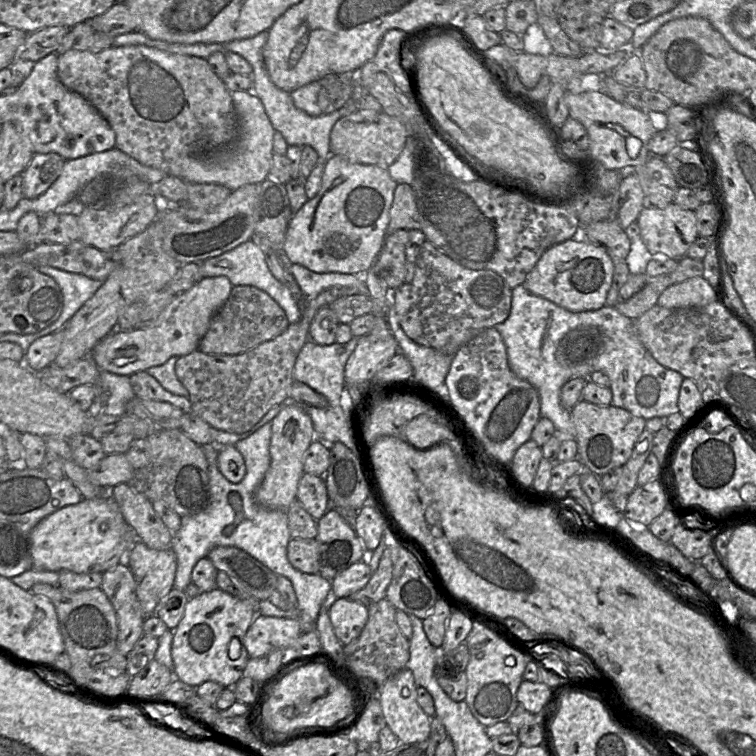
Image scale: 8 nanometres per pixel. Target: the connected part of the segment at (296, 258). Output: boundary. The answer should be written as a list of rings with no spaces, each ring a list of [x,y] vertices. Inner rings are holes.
[[[333,155],[327,161],[325,168],[323,169],[322,182],[317,195],[314,198],[308,200],[302,206],[302,208],[291,217],[284,241],[284,251],[289,262],[301,265],[315,273],[336,272],[343,274],[356,274],[367,272],[379,256],[384,245],[386,229],[390,218],[390,208],[393,202],[394,190],[397,185],[398,184],[389,175],[387,168],[382,168],[377,165],[370,164],[354,164],[350,163],[348,160],[341,156]]]

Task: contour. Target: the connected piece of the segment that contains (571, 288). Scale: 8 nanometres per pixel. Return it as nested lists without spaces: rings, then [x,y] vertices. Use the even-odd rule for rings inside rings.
[[[576,233],[572,239],[549,247],[522,285],[531,294],[545,298],[566,310],[597,310],[606,305],[613,272],[614,262],[605,249],[587,242]]]

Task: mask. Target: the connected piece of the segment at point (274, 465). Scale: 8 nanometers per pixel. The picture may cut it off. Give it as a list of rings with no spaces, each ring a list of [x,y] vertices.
[[[298,403],[287,404],[271,423],[271,464],[255,492],[255,499],[265,508],[286,510],[297,499],[298,484],[304,473],[304,455],[315,440],[315,431],[310,416]]]

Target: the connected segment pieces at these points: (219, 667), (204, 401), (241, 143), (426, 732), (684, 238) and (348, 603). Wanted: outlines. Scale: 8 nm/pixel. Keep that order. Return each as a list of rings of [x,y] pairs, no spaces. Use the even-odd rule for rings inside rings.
[[[218,588],[189,599],[185,606],[184,615],[174,630],[171,647],[175,679],[193,687],[198,687],[206,681],[219,683],[225,688],[236,685],[243,676],[243,671],[249,660],[243,639],[256,615],[248,601],[238,599]]]
[[[331,287],[322,291],[320,294],[318,294],[317,297],[307,301],[306,307],[304,311],[302,311],[301,318],[297,323],[290,324],[288,328],[286,329],[286,331],[283,332],[281,335],[277,336],[276,338],[270,341],[264,342],[260,344],[259,346],[245,353],[242,353],[239,355],[209,355],[209,354],[205,354],[197,350],[188,355],[179,357],[176,362],[175,372],[176,372],[176,376],[178,380],[188,390],[190,394],[189,400],[191,402],[191,412],[193,412],[196,416],[201,418],[206,423],[208,423],[211,427],[214,427],[218,430],[226,431],[229,433],[242,434],[251,430],[271,408],[277,405],[283,404],[286,401],[289,401],[289,392],[291,390],[292,385],[295,382],[294,377],[293,377],[294,366],[295,366],[297,357],[301,349],[303,348],[303,346],[308,340],[311,340],[309,339],[309,329],[310,329],[312,320],[314,319],[316,313],[321,308],[330,307],[337,299],[341,297],[346,297],[344,293],[345,290],[346,290],[345,287]]]
[[[252,91],[230,92],[238,119],[238,136],[233,144],[220,150],[190,155],[181,159],[181,173],[178,178],[189,183],[219,184],[235,191],[247,184],[261,184],[270,174],[273,158],[273,137],[275,130],[265,112],[261,100]]]
[[[404,668],[374,692],[380,701],[386,725],[401,743],[421,742],[430,737],[431,717],[419,706],[416,688],[412,671]]]
[[[674,203],[665,208],[644,208],[636,223],[651,255],[681,259],[698,237],[695,211]]]
[[[349,598],[336,599],[329,617],[338,640],[347,645],[358,638],[368,620],[368,607]]]

